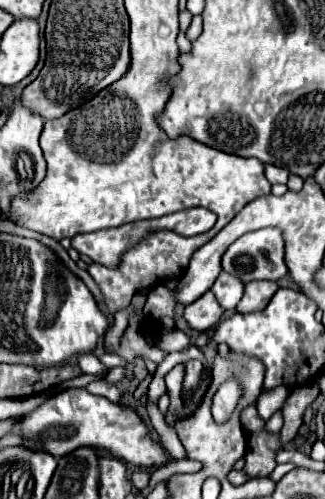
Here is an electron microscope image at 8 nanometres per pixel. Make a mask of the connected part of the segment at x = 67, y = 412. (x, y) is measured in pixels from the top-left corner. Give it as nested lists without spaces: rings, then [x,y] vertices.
[[[84,388],[66,389],[48,398],[34,412],[24,414],[20,418],[18,432],[26,438],[28,448],[46,450],[56,458],[82,446],[94,446],[142,468],[162,468],[168,464],[168,452],[162,448],[162,444],[152,440],[148,426],[134,410],[128,414],[126,406],[110,402],[102,396],[92,396]]]

